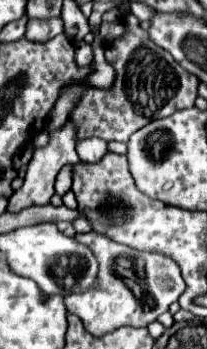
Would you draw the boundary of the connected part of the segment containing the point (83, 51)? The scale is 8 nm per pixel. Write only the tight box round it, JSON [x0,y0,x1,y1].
[75,42,91,66]

